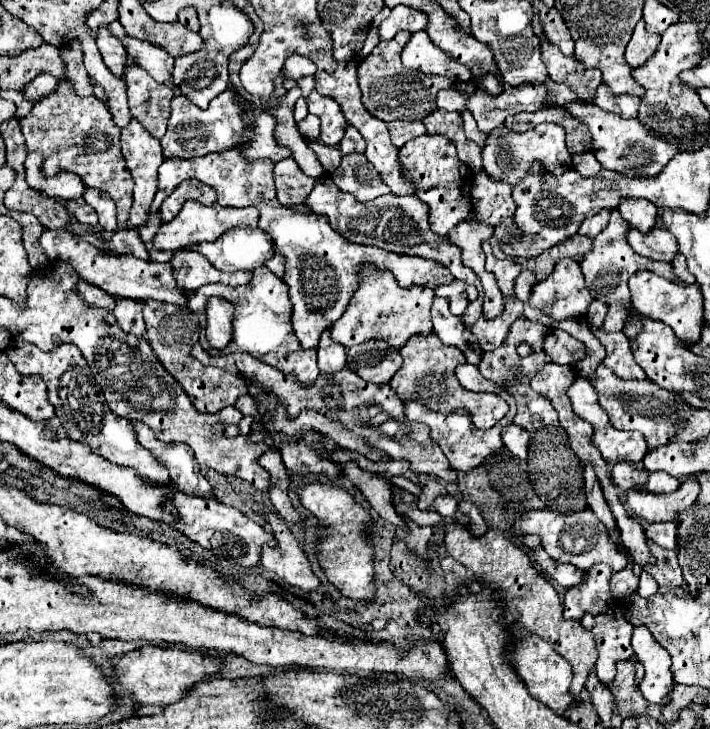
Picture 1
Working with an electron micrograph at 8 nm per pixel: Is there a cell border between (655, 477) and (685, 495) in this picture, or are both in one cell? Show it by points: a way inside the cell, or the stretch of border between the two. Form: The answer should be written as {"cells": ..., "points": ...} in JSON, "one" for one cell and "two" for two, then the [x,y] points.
{"cells":"two","points":[[644,490],[647,493],[655,495],[673,494],[680,487],[681,481]]}

